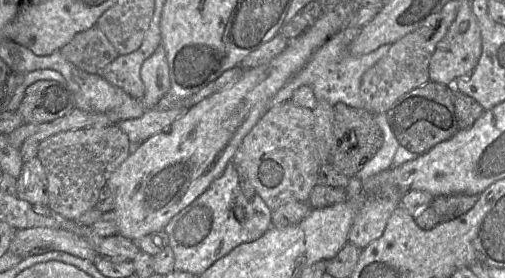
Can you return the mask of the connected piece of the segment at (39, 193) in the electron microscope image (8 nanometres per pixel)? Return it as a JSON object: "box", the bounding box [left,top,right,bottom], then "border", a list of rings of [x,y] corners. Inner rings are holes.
{"box":[16,155,48,206],"border":[[[36,155],[25,161],[17,178],[16,195],[31,204],[48,206],[48,183],[43,165]]]}

